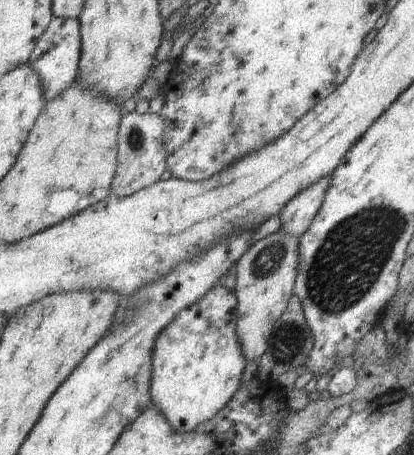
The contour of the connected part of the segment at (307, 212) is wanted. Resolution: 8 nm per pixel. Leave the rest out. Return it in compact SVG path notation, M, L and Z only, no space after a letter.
M330 176L322 177L320 181L312 183L310 187L302 189L296 197L292 197L280 211L280 230L292 237L301 237L308 229L312 219L322 207L325 193L330 187Z

